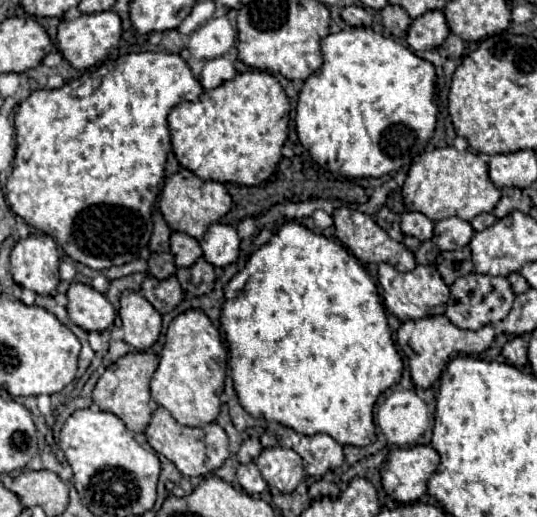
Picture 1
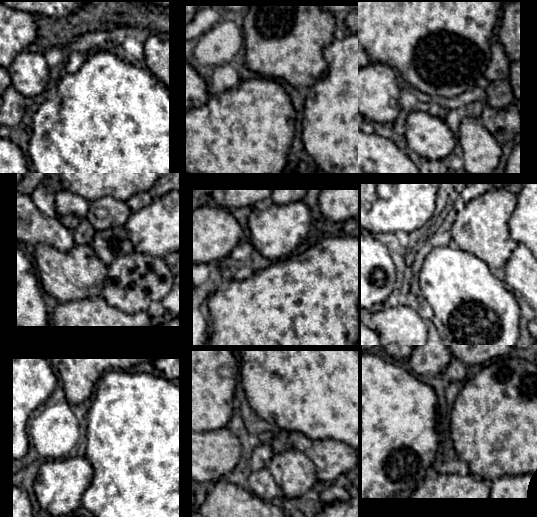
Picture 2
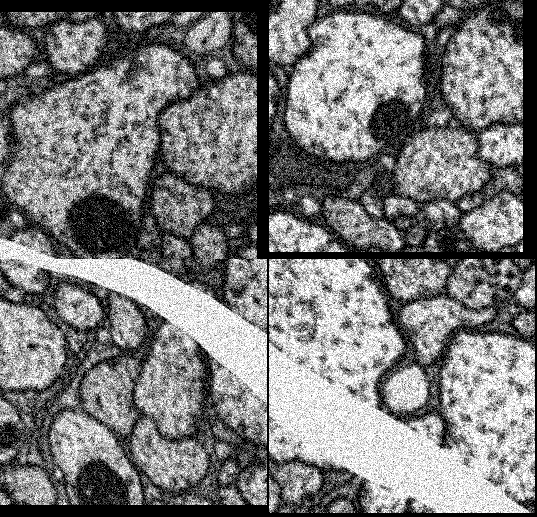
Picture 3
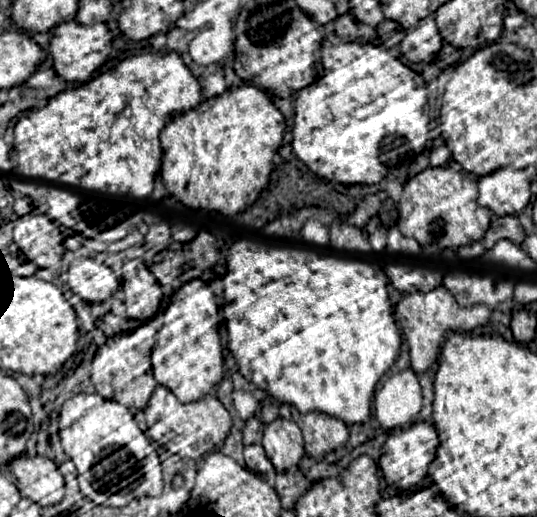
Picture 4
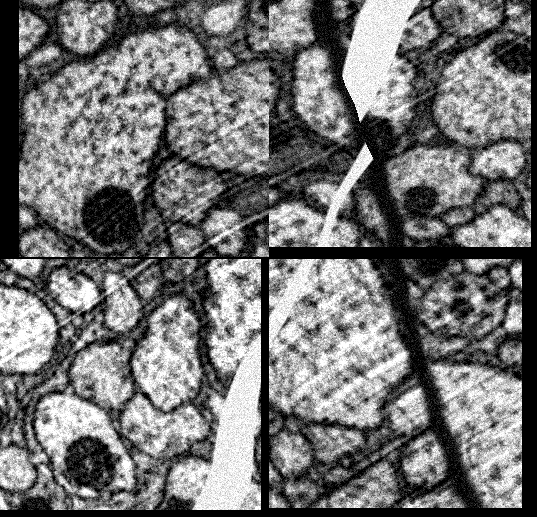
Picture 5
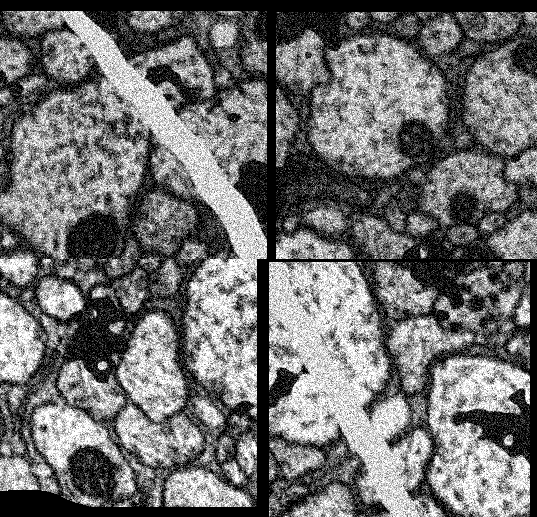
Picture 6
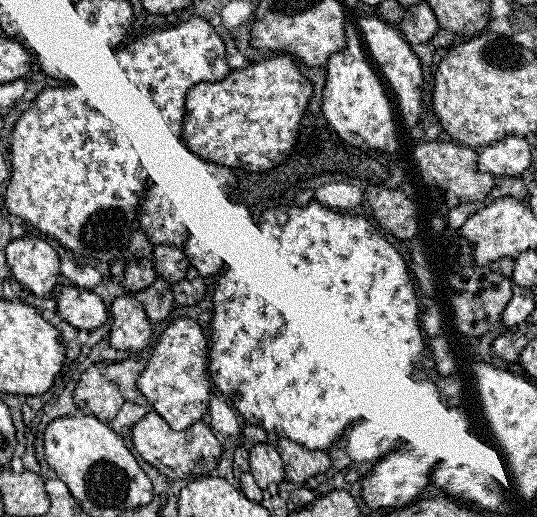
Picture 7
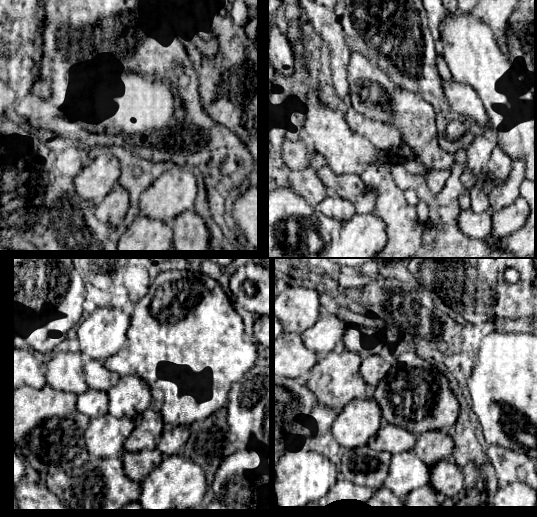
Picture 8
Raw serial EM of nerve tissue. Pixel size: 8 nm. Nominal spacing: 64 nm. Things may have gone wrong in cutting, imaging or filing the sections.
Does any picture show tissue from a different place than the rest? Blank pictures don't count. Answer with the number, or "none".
8

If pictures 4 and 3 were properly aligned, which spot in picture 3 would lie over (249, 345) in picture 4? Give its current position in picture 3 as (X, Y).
(227, 388)

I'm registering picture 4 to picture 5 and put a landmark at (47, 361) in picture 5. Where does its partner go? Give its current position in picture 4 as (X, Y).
(66, 356)

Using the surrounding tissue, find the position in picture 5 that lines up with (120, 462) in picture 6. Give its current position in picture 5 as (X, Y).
(119, 451)

